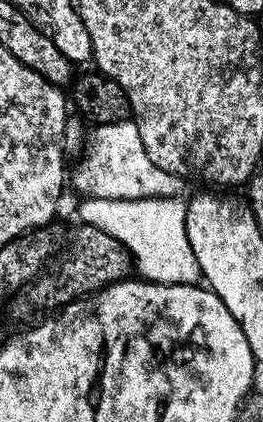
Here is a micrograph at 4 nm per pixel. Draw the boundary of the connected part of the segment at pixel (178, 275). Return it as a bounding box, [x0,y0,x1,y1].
[78,197,200,286]

